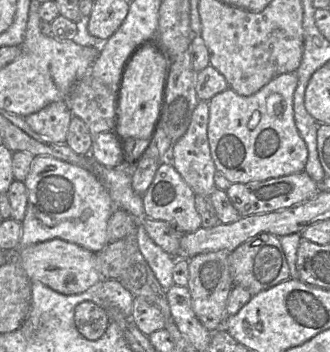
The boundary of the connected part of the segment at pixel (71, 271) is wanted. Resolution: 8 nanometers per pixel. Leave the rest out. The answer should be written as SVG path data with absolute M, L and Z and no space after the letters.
M52 239L18 249L20 265L30 280L37 280L63 295L87 291L103 280L96 268L95 253L75 243Z

